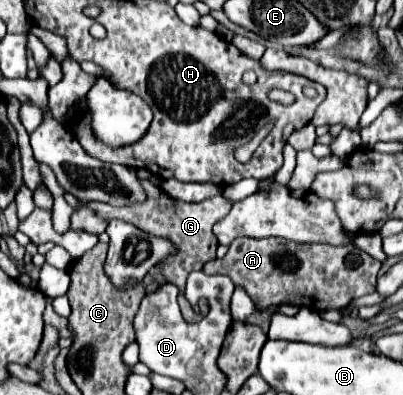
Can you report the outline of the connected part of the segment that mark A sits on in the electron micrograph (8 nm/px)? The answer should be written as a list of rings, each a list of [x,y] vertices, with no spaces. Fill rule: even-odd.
[[[238,237],[230,243],[228,255],[204,265],[204,273],[228,275],[234,285],[244,287],[260,311],[284,303],[308,307],[314,311],[348,307],[350,301],[374,293],[378,271],[380,261],[372,259],[356,245],[332,247],[320,243],[288,243],[276,237]]]

